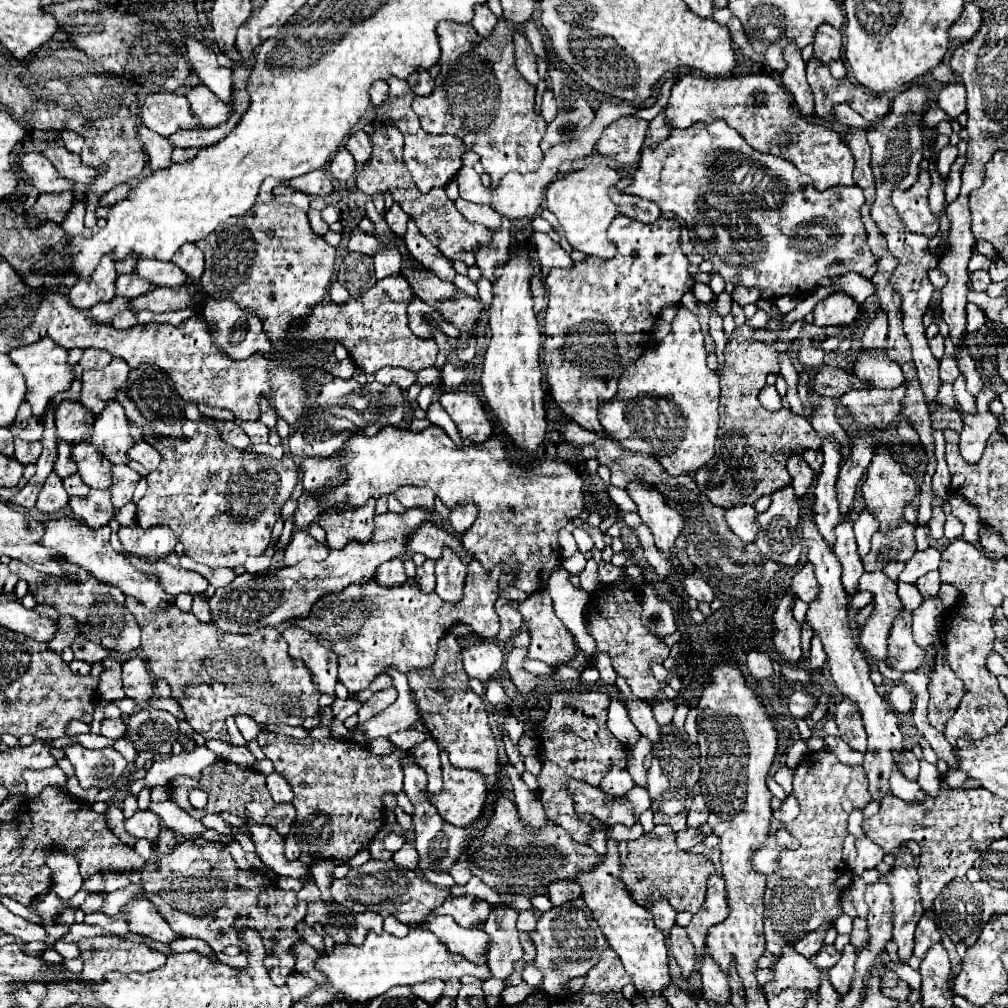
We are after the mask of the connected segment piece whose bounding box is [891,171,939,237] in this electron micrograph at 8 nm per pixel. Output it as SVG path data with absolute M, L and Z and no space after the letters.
M921 171L917 183L907 191L895 191L891 195L893 207L897 209L901 221L911 233L919 233L925 237L933 237L939 231L939 223L929 211L927 205L927 191L929 191L931 179L929 171Z

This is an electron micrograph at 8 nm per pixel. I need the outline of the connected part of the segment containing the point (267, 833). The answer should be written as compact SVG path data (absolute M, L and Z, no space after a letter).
M245 821L249 837L255 843L255 851L263 865L267 865L277 875L285 877L307 877L309 869L301 861L289 861L283 853L283 837L269 825L259 825L253 821Z

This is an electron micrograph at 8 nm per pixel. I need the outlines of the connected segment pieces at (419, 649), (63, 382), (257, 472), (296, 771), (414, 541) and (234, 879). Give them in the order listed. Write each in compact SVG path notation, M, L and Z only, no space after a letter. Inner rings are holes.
M471 561L467 565L467 577L465 577L465 591L463 591L463 599L457 603L447 603L443 601L435 591L433 593L423 593L421 587L413 581L407 579L407 583L403 585L395 585L395 587L385 587L379 585L377 579L369 579L367 583L357 585L349 585L345 591L339 593L339 603L331 605L331 607L323 607L323 647L331 649L338 657L338 678L349 693L359 693L363 689L367 689L373 679L379 673L385 673L389 669L397 669L397 671L411 671L411 669L423 669L427 665L431 665L431 661L435 661L435 651L437 651L437 641L445 635L445 631L449 631L449 627L453 627L455 623L465 623L469 625L475 633L483 635L485 639L493 641L499 633L499 617L495 613L495 602L499 597L499 575L503 573L503 565L495 565L493 569L483 569L483 565L479 561ZM335 607L341 607L341 611L337 611L337 619L333 619L331 615Z
M43 337L27 347L19 347L9 351L11 361L19 367L19 371L25 377L25 385L27 385L27 393L25 393L25 401L31 405L33 415L41 417L43 411L47 409L49 401L59 393L65 391L69 387L69 383L73 381L73 371L67 365L67 351L59 349L59 345L55 345L49 337Z
M185 421L181 439L145 433L145 441L161 453L161 463L147 475L147 493L137 503L137 523L141 527L171 527L177 541L183 543L185 555L209 567L237 567L243 565L247 557L257 557L267 549L271 529L279 519L281 507L299 481L295 457L291 453L285 453L281 459L273 459L263 453L235 449L219 437L215 427L201 421Z
M261 731L257 735L259 747L263 749L265 757L269 757L275 765L275 771L281 773L287 783L291 785L295 797L293 805L297 809L295 819L295 841L301 849L301 853L311 855L313 859L331 857L331 859L351 859L363 847L369 847L369 843L375 839L377 831L383 827L383 795L385 793L401 793L403 791L403 761L415 761L411 751L393 747L389 755L373 755L367 745L357 743L353 739L325 739L325 741L313 741L313 739L293 739L287 735L275 735L271 731Z
M429 521L421 523L415 531L411 531L411 533L407 535L405 543L403 543L403 547L405 547L407 553L423 553L423 555L429 557L429 559L439 559L443 545L449 545L451 549L455 549L455 553L457 553L465 563L469 563L469 561L473 559L473 557L461 547L461 541L459 541L455 535L447 533L443 527L433 525L433 523L429 523Z
M203 837L185 839L175 845L173 853L143 867L143 895L157 907L179 937L199 937L207 941L215 953L227 947L229 937L237 937L237 929L257 929L265 941L265 968L275 985L284 985L295 961L287 949L299 941L295 925L305 917L307 903L299 901L295 891L273 887L261 873L241 871L235 861L215 861L215 857L231 857L227 843L207 841Z

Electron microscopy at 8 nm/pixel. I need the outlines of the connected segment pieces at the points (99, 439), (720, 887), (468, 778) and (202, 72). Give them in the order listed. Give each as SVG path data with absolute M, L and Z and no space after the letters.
M107 401L105 409L99 413L93 423L91 445L97 449L101 457L105 457L111 465L127 463L127 449L133 445L125 411L119 401Z
M713 873L711 877L707 877L705 903L693 915L691 923L685 927L691 943L697 949L695 967L699 967L699 961L701 961L701 951L703 951L703 945L705 945L707 929L711 925L717 925L719 921L723 921L727 915L729 915L729 909L727 909L727 901L725 901L725 881L723 881L723 877L719 873Z
M441 751L441 769L443 769L443 789L439 797L431 797L429 801L437 807L439 815L455 825L467 827L477 821L483 813L483 805L487 801L487 779L483 773L475 769L459 771L449 763L449 753Z
M185 35L185 47L189 63L193 71L201 77L201 83L207 85L221 101L231 101L231 91L233 91L231 69L221 67L217 63L215 51L203 45L201 41L193 39L191 35Z

